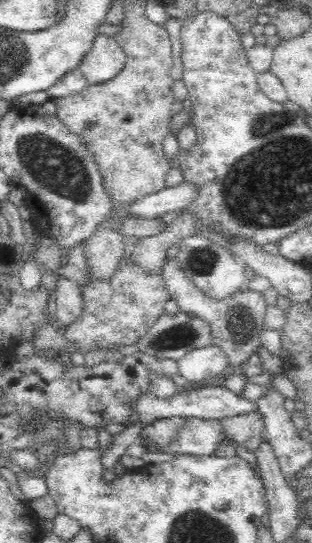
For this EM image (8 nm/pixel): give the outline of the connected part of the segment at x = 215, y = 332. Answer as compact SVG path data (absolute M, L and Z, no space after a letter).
M167 259L164 264L164 272L162 276L168 285L168 291L171 300L177 304L180 312L193 316L199 319L209 328L210 342L213 347L216 347L225 358L226 372L238 373L240 366L248 360L249 356L254 356L256 348L260 347L259 332L264 328L264 313L266 308L266 300L263 295L258 293L248 293L240 290L231 299L222 301L212 301L202 297L200 291L194 287L183 277L183 271L175 264L175 259Z

